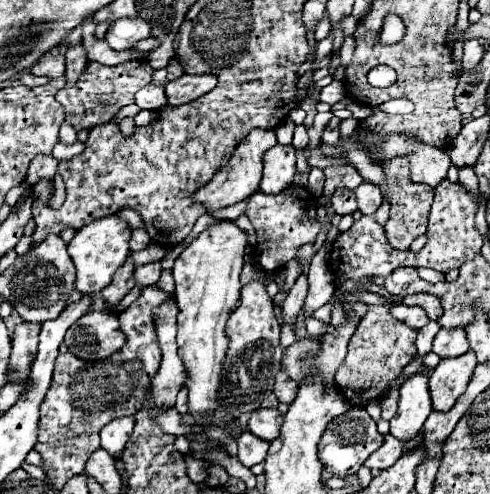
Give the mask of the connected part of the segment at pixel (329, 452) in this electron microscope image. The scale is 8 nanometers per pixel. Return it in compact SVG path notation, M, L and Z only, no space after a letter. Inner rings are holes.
M356 406L356 408L350 408L346 414L342 414L342 418L336 418L334 422L330 422L330 426L326 428L326 434L318 442L318 458L322 460L326 470L330 470L340 478L348 478L348 476L354 476L358 468L366 462L366 458L382 444L384 444L384 436L378 434L376 422L368 416L366 410Z

